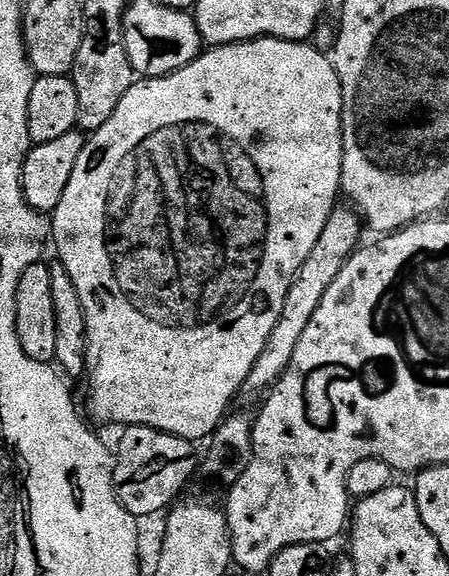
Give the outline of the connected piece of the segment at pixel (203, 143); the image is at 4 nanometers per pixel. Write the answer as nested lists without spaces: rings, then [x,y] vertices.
[[[249,39],[247,43],[229,43],[223,47],[211,47],[203,50],[198,58],[193,59],[184,69],[173,71],[159,79],[142,79],[135,81],[124,93],[124,101],[116,105],[116,113],[100,125],[100,129],[87,138],[84,149],[76,161],[76,169],[72,169],[72,178],[68,180],[68,189],[64,189],[64,197],[60,197],[60,205],[52,213],[52,247],[58,250],[57,262],[68,269],[68,277],[72,277],[72,285],[76,285],[76,293],[80,293],[80,305],[84,305],[84,317],[88,325],[88,353],[86,354],[86,375],[90,379],[90,411],[102,423],[119,423],[119,428],[151,427],[164,433],[172,433],[181,439],[191,441],[209,440],[214,430],[222,424],[231,410],[230,402],[242,390],[248,373],[252,373],[252,365],[256,365],[256,357],[264,353],[264,345],[268,345],[268,337],[272,337],[272,329],[276,329],[276,321],[280,321],[280,313],[284,309],[284,300],[288,298],[288,289],[292,289],[292,281],[297,279],[308,253],[320,241],[320,233],[324,233],[324,225],[328,225],[328,217],[339,206],[342,189],[342,90],[340,77],[336,73],[331,56],[321,55],[306,41],[293,43],[287,39]]]

